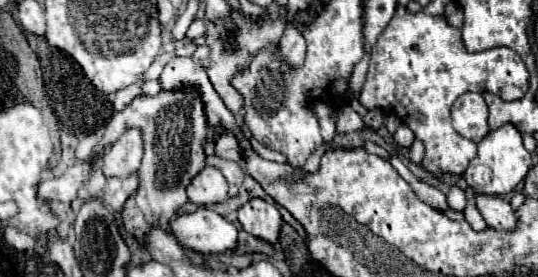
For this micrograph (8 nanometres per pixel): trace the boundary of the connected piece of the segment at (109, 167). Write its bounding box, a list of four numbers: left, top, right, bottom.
[102,129,144,177]

